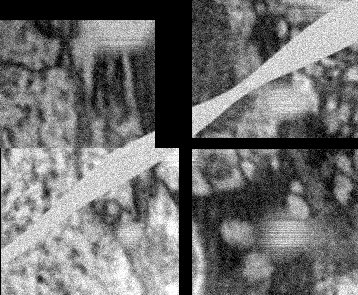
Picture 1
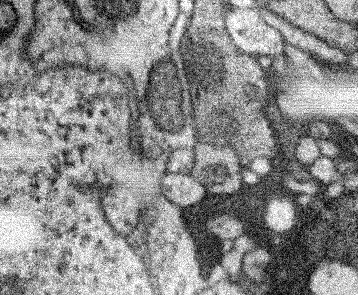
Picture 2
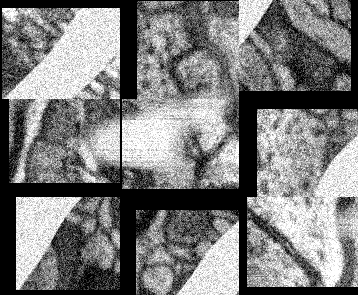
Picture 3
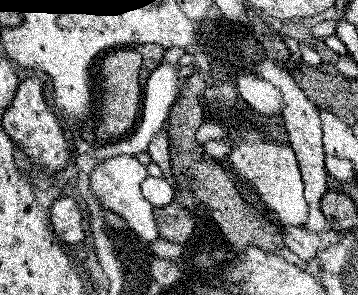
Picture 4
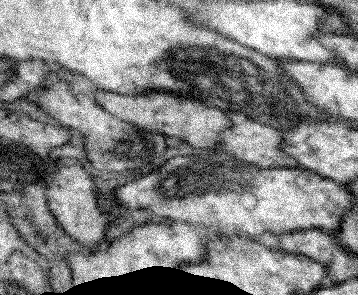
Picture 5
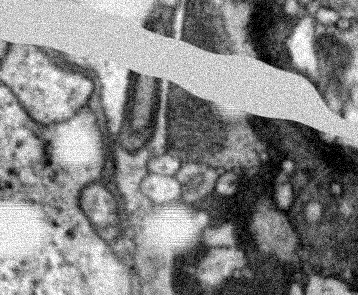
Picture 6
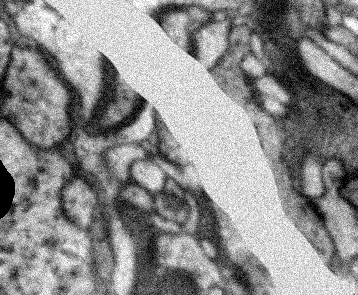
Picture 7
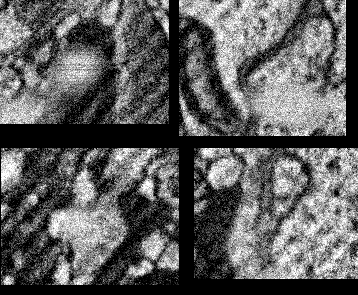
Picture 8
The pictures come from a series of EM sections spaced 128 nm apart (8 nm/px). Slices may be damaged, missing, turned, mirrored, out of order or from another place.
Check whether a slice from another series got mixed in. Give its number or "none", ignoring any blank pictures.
5

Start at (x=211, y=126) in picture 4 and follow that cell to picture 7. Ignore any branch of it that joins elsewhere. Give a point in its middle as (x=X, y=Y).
(x=270, y=85)

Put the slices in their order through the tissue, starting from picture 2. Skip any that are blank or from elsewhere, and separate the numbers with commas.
2, 1, 6, 8, 3, 7, 4

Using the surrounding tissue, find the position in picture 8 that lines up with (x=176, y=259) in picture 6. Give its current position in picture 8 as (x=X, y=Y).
(x=206, y=246)

